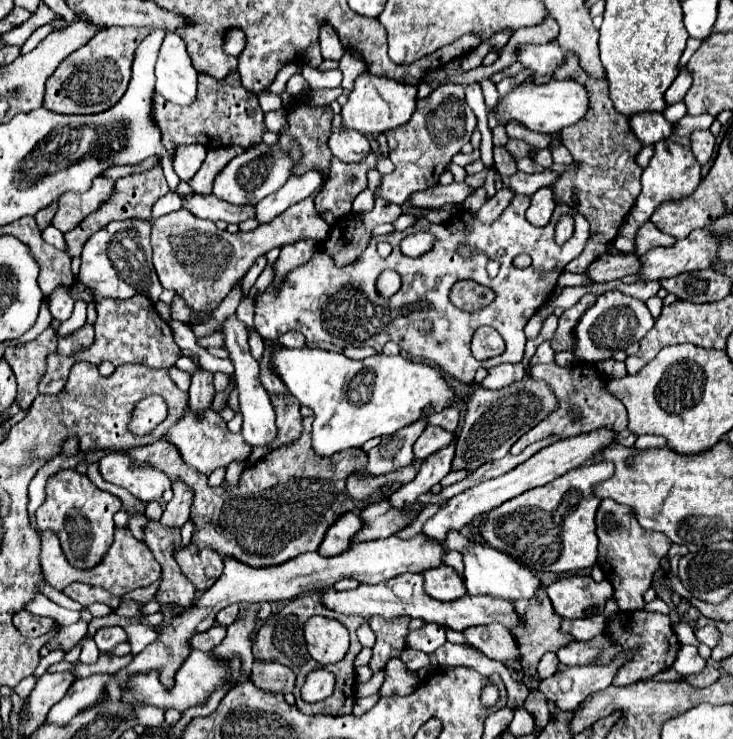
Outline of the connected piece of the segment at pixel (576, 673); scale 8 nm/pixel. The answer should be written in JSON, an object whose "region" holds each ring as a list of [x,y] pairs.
{"region":[[[621,654],[619,660],[613,660],[607,666],[571,666],[557,670],[551,678],[541,682],[539,690],[559,710],[573,712],[591,692],[607,688],[623,662],[625,658]]]}

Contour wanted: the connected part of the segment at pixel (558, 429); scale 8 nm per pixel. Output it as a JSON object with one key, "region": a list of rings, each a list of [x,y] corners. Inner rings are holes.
{"region":[[[553,362],[551,364],[535,364],[535,366],[531,366],[529,374],[535,380],[545,380],[553,388],[553,392],[559,400],[559,408],[553,414],[549,414],[543,422],[539,422],[535,428],[531,428],[527,434],[523,434],[515,442],[515,446],[511,446],[511,454],[521,454],[525,446],[529,446],[531,442],[543,440],[547,436],[571,438],[571,436],[593,432],[593,430],[605,428],[605,426],[613,428],[615,432],[623,432],[627,428],[625,406],[605,390],[605,378],[589,364],[573,364],[571,368],[561,368]]]}

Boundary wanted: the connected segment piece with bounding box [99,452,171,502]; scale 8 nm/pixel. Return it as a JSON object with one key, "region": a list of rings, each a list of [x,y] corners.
{"region":[[[113,452],[113,454],[107,454],[105,458],[101,458],[99,470],[107,482],[129,490],[135,498],[139,498],[143,502],[159,500],[161,494],[167,488],[171,488],[171,480],[163,472],[153,470],[149,466],[139,468],[135,464],[131,468],[131,460],[123,452]]]}

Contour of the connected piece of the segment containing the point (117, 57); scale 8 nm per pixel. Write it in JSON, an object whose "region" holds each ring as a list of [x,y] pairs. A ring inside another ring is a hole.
{"region":[[[111,26],[99,30],[85,46],[69,54],[45,84],[45,108],[57,114],[99,114],[113,108],[127,90],[137,46],[151,28]]]}

